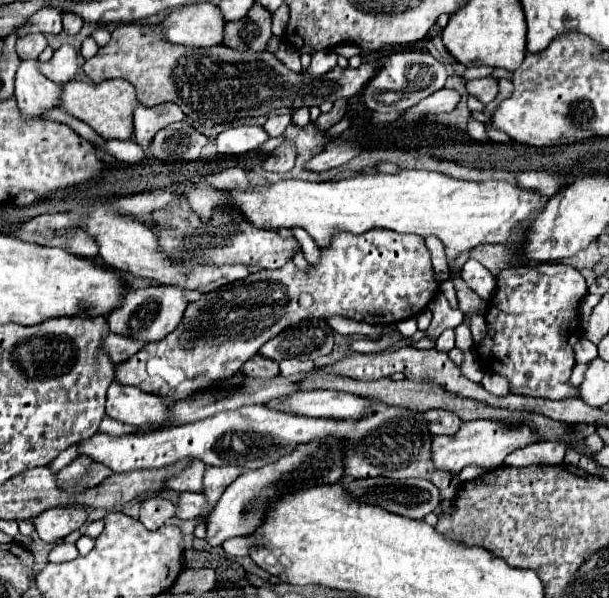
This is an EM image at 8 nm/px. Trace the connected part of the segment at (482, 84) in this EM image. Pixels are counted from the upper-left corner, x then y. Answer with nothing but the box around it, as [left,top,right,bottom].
[467,76,497,104]

